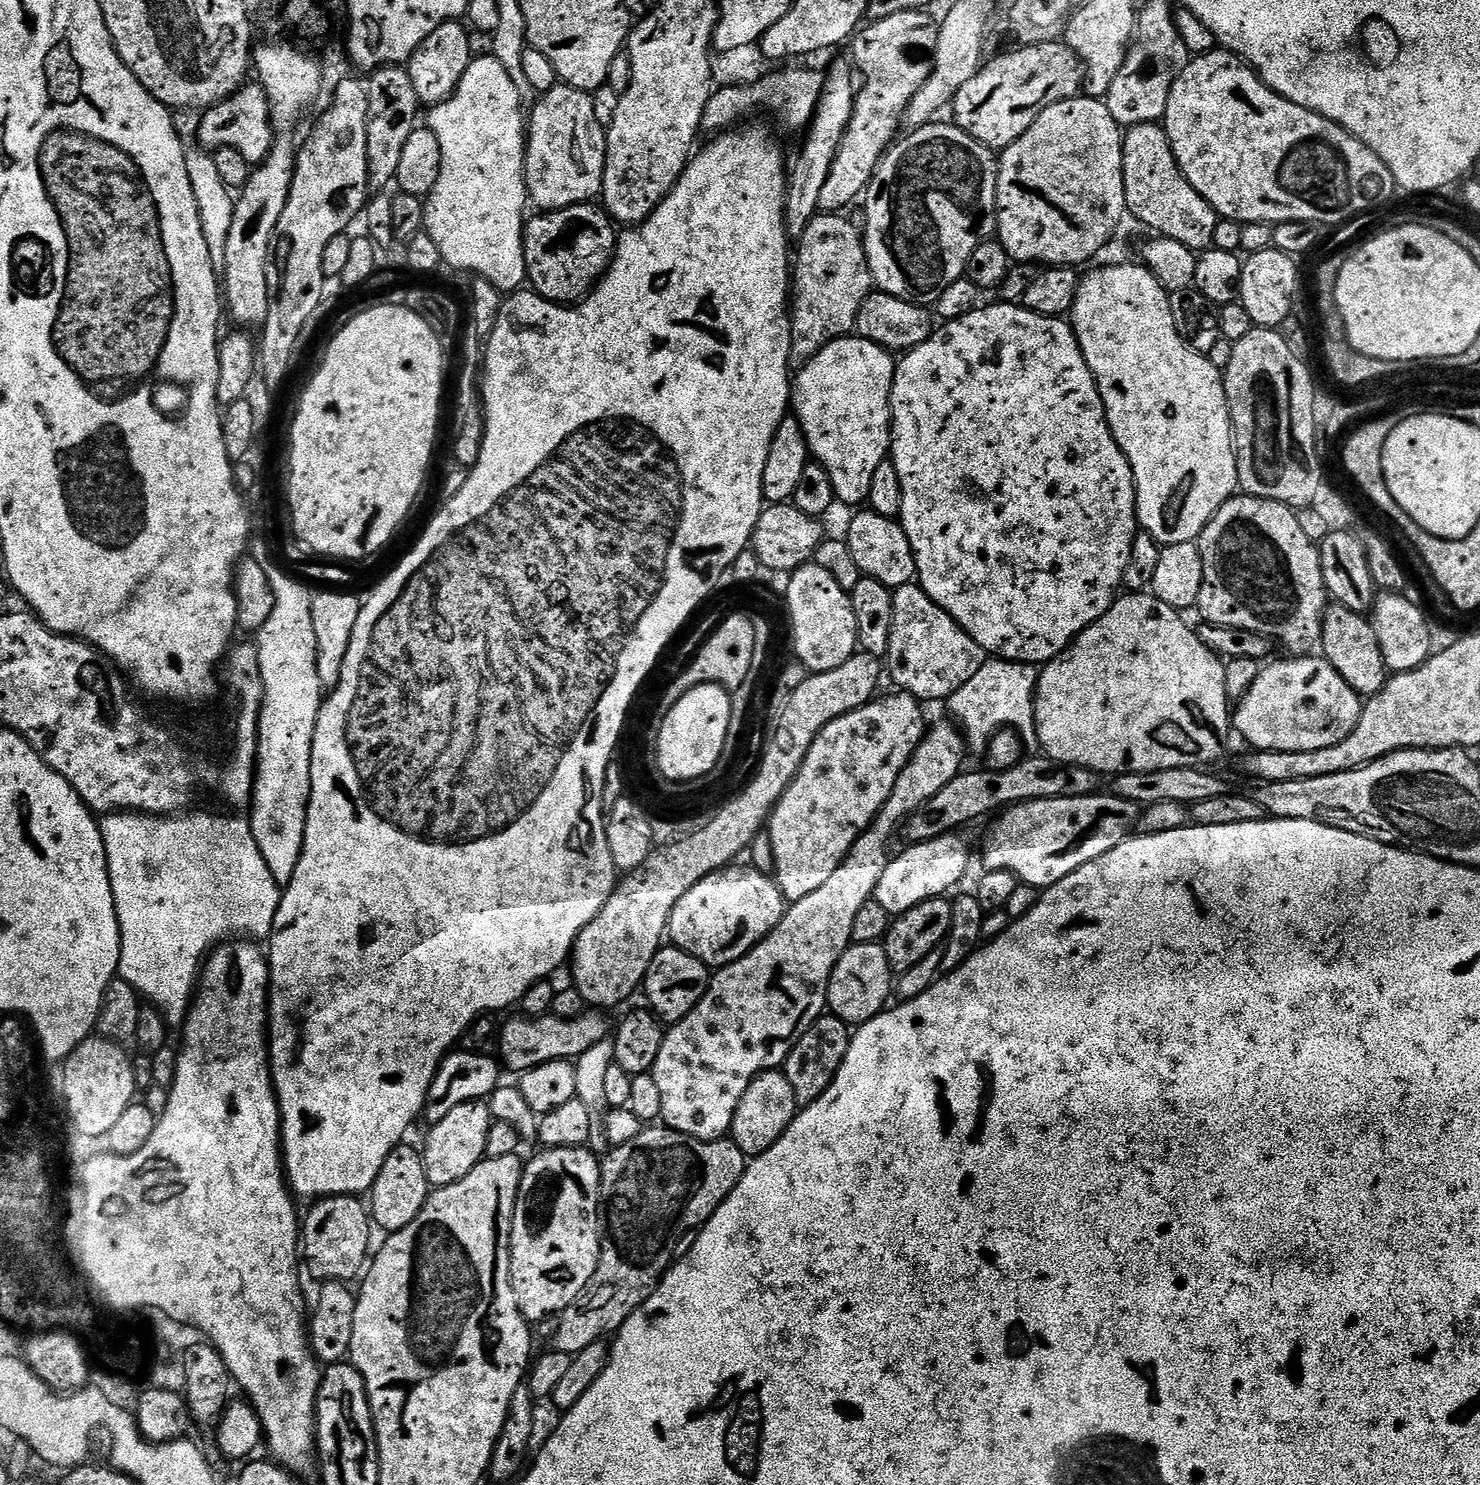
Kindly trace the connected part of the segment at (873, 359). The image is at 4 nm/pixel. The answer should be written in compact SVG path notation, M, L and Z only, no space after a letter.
M849 334L840 340L832 340L822 350L818 350L818 354L814 354L814 358L807 360L797 371L800 373L797 376L795 373L792 380L791 411L794 413L796 421L802 426L811 459L815 463L821 464L826 470L826 474L830 474L830 482L834 486L837 501L841 505L843 503L863 505L870 494L870 482L874 479L874 470L878 470L878 466L882 466L882 462L889 459L892 446L892 383L896 377L896 365L897 361L894 359L893 353L886 351L885 348L874 342L864 340L861 336Z

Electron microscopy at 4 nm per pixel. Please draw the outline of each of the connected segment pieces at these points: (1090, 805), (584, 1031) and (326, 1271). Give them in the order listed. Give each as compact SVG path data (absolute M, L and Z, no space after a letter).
M1113 794L1104 795L1028 800L1003 809L984 836L983 867L989 872L1013 872L1020 883L1041 890L1052 888L1086 862L1114 850L1139 825L1141 805Z
M592 1010L587 1014L573 1015L571 1018L549 1014L510 1021L504 1028L503 1067L513 1068L513 1073L519 1074L534 1066L542 1066L546 1062L572 1060L583 1055L584 1052L595 1049L598 1044L609 1039L610 1036L608 1020L604 1016L607 1015Z
M359 1195L326 1196L317 1199L302 1220L302 1264L316 1282L343 1280L352 1282L365 1271L370 1260L368 1247L372 1244L374 1225Z

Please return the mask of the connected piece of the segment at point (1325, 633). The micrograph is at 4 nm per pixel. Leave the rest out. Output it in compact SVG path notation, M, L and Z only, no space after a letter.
M1335 602L1329 603L1324 610L1324 621L1322 622L1318 644L1321 649L1324 647L1324 652L1322 651L1323 659L1328 660L1330 666L1334 666L1334 670L1338 670L1338 674L1342 674L1344 681L1361 698L1376 696L1384 689L1384 684L1388 681L1390 673L1382 658L1382 646L1378 646L1378 634L1374 634L1372 621L1365 613L1355 612Z

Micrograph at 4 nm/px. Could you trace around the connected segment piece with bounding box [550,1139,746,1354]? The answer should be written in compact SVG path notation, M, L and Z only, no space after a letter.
M689 1139L688 1144L672 1144L669 1148L652 1148L649 1152L640 1152L637 1156L632 1156L628 1160L628 1165L620 1172L620 1177L616 1180L616 1185L612 1188L612 1197L607 1197L606 1211L603 1213L602 1239L600 1241L600 1257L598 1258L598 1270L594 1274L591 1285L586 1293L586 1301L588 1305L580 1308L579 1303L570 1305L565 1308L558 1316L558 1334L554 1334L554 1338L550 1341L551 1347L558 1352L566 1352L575 1354L586 1350L586 1346L590 1346L594 1342L604 1340L619 1332L620 1328L634 1314L634 1310L638 1310L648 1299L652 1297L652 1293L656 1291L656 1287L660 1284L665 1272L672 1267L674 1257L677 1255L676 1247L678 1242L687 1232L696 1232L704 1227L705 1222L714 1214L714 1210L718 1210L721 1202L728 1197L734 1190L734 1186L738 1186L738 1182L742 1178L746 1167L746 1157L740 1148L736 1147L732 1142L709 1142L706 1140Z

